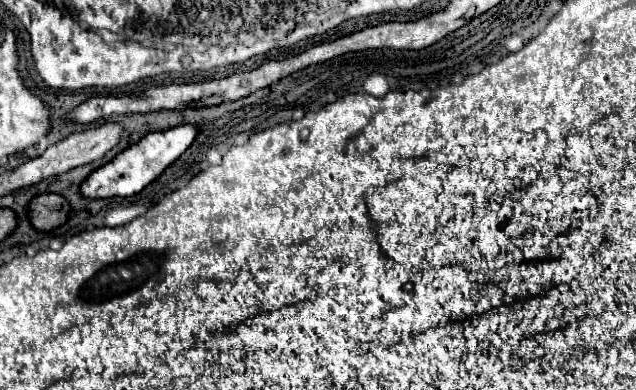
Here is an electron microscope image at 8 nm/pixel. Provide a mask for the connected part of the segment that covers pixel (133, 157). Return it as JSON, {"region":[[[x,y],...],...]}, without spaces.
{"region":[[[180,124],[176,128],[170,128],[166,132],[150,132],[146,134],[138,144],[132,144],[124,152],[120,152],[116,158],[112,158],[108,164],[100,166],[96,172],[92,172],[80,186],[80,192],[84,198],[128,198],[144,190],[150,182],[154,182],[174,160],[184,154],[190,144],[196,138],[196,128],[190,124]]]}

